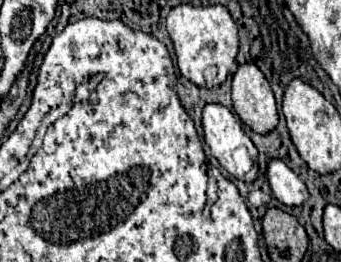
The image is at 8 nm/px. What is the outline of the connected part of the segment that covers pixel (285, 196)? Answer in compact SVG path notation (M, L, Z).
M269 160L265 176L273 190L273 196L285 206L301 206L307 200L309 192L303 180L283 160Z

